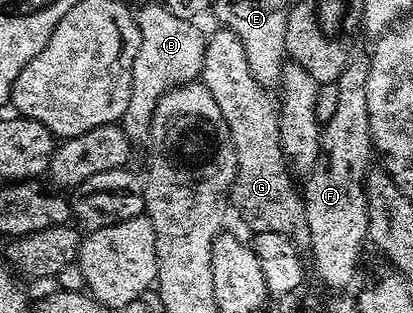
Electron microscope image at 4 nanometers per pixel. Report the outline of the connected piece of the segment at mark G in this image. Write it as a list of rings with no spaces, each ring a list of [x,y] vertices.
[[[218,29],[214,36],[211,34],[207,38],[200,79],[212,93],[216,105],[220,105],[236,149],[238,168],[232,188],[232,207],[242,214],[251,232],[271,231],[295,241],[309,240],[304,195],[299,188],[298,191],[294,188],[295,176],[282,152],[279,112],[266,96],[269,95],[267,88],[252,77],[244,45],[240,45],[232,32]]]

